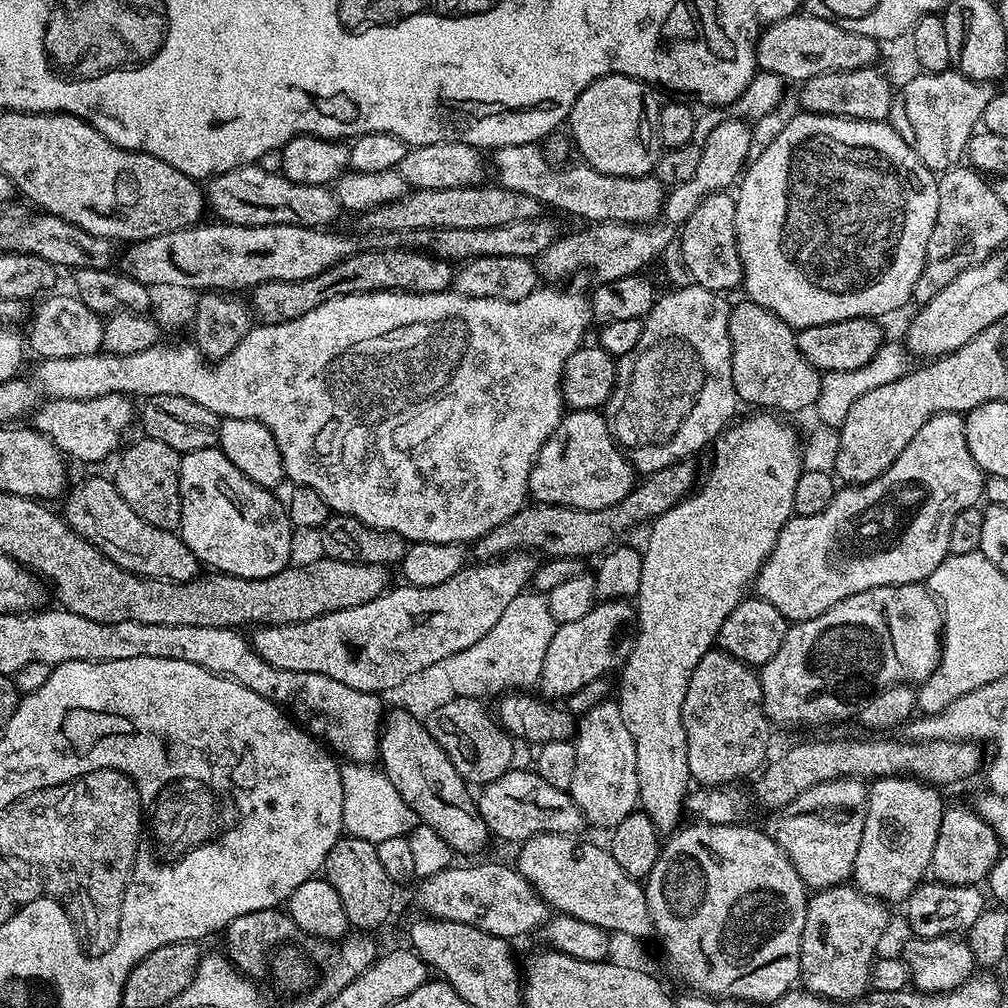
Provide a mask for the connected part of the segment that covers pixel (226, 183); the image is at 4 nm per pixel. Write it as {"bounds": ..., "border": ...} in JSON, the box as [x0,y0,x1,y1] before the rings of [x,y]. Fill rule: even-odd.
{"bounds":[206,163,342,229],"border":[[[259,163],[244,164],[229,172],[223,172],[221,176],[211,177],[206,184],[206,204],[213,217],[229,224],[241,224],[242,226],[270,226],[271,224],[297,224],[307,228],[327,229],[342,216],[340,203],[336,200],[336,193],[331,187],[319,184],[318,186],[306,186],[298,182],[290,182],[283,174],[267,172],[260,168]]]}

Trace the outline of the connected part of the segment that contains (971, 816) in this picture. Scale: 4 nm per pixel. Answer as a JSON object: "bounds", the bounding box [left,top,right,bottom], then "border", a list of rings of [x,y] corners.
{"bounds":[930,803,1001,886],"border":[[[949,803],[942,814],[942,826],[938,826],[938,842],[934,842],[930,876],[941,884],[976,886],[987,881],[991,868],[1001,855],[999,838],[992,827],[976,813],[975,807]]]}

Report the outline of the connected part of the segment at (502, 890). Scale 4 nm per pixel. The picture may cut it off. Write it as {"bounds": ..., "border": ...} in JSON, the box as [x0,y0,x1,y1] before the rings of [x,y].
{"bounds":[416,864,550,938],"border":[[[472,864],[469,868],[453,866],[442,870],[442,874],[434,874],[428,880],[420,880],[420,889],[416,892],[416,904],[421,908],[425,917],[434,920],[449,920],[450,922],[462,922],[474,926],[483,932],[489,932],[495,936],[513,938],[512,936],[524,936],[541,927],[550,915],[550,909],[545,904],[534,886],[522,878],[522,874],[515,867],[504,864]]]}

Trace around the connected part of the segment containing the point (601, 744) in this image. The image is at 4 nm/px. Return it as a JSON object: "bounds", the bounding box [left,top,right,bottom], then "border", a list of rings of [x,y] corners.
{"bounds":[567,698,640,830],"border":[[[609,698],[583,713],[578,720],[574,743],[574,782],[570,782],[567,791],[571,792],[578,810],[582,810],[589,825],[605,830],[614,829],[622,818],[637,811],[640,799],[636,747],[634,738],[630,738],[630,730],[626,730],[619,703]]]}

